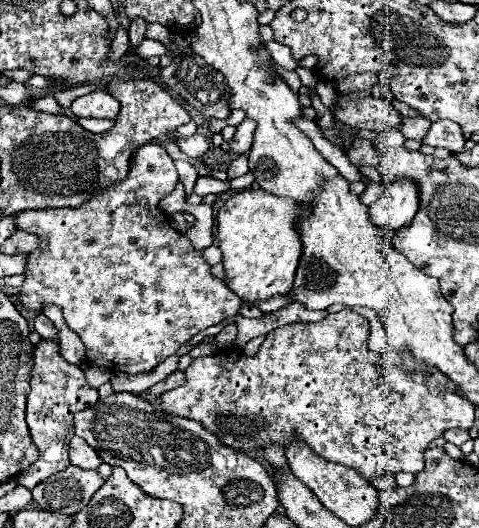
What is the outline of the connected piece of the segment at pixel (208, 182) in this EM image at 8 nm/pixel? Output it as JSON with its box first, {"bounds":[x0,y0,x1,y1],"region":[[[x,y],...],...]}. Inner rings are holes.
{"bounds":[194,177,230,197],"region":[[[198,177],[194,185],[194,193],[201,197],[208,194],[219,194],[230,189],[230,184],[211,177]]]}

